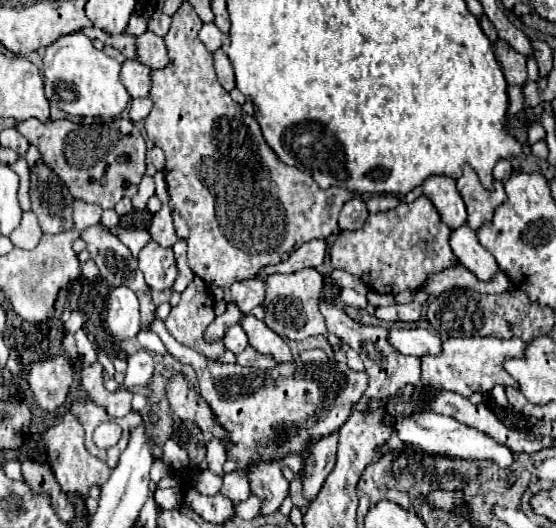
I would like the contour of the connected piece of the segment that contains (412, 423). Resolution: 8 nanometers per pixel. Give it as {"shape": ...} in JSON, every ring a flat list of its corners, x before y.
{"shape":[[418,413,410,417,396,417,396,431,404,443,412,443,414,447,420,447,426,453,434,453,434,455,440,453,448,457,460,457,460,459,490,459,500,467,510,467,514,463,514,453,508,447,504,447,502,443,496,443,490,435,474,427,462,425,456,419,446,415]]}

